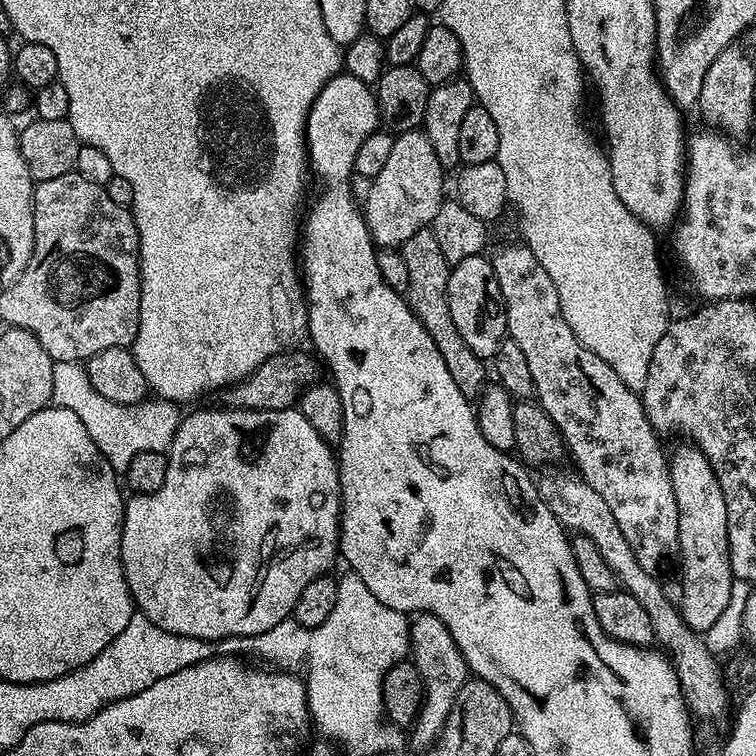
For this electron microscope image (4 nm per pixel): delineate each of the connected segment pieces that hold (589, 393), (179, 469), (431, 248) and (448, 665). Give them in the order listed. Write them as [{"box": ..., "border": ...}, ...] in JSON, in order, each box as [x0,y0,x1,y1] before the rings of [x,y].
[{"box":[490,242,680,578],"border":[[[517,242],[500,248],[490,256],[494,266],[494,274],[498,278],[498,286],[502,290],[502,298],[506,306],[508,319],[508,336],[518,344],[523,357],[530,368],[533,378],[535,399],[542,410],[550,414],[554,426],[562,434],[567,455],[572,456],[575,471],[606,501],[606,506],[614,514],[614,522],[618,522],[618,530],[626,542],[630,542],[630,550],[634,550],[634,558],[638,558],[638,566],[646,570],[646,574],[660,578],[672,567],[677,567],[680,560],[680,543],[678,542],[678,502],[674,502],[674,486],[672,475],[668,473],[669,457],[666,448],[660,445],[661,437],[650,426],[646,418],[643,399],[618,378],[618,374],[598,354],[594,354],[578,338],[574,338],[574,330],[566,326],[566,318],[562,318],[562,306],[558,302],[558,290],[554,290],[554,282],[550,282],[550,274],[542,270],[542,262],[534,258],[527,244]]]},{"box":[120,407,340,642],"border":[[[219,407],[204,408],[189,416],[187,413],[181,419],[178,430],[170,436],[166,480],[158,490],[133,495],[125,503],[124,525],[120,528],[120,561],[139,615],[150,618],[154,626],[162,626],[162,630],[170,634],[182,634],[205,642],[230,640],[234,636],[257,636],[270,630],[270,626],[278,626],[278,622],[289,619],[302,589],[314,582],[314,578],[333,571],[332,563],[338,560],[340,547],[340,466],[333,445],[323,440],[318,430],[306,422],[299,407],[282,410]]]},{"box":[402,227,486,401],"border":[[[431,227],[418,230],[414,238],[410,238],[402,245],[402,251],[406,270],[410,270],[410,282],[406,293],[410,310],[416,315],[418,322],[422,322],[426,334],[434,338],[434,346],[438,346],[438,354],[442,354],[446,370],[450,370],[458,390],[462,390],[468,401],[475,401],[486,387],[486,379],[484,380],[486,364],[478,358],[478,354],[474,354],[474,350],[470,350],[470,346],[466,346],[458,326],[454,326],[454,318],[450,318],[450,302],[446,294],[450,265],[446,262],[446,254],[442,254],[438,238],[434,238]]]},{"box":[408,612,470,754],"border":[[[429,612],[413,615],[408,629],[410,641],[410,659],[415,664],[424,683],[424,701],[415,722],[410,729],[410,748],[421,754],[427,753],[443,730],[451,707],[462,686],[470,679],[468,663],[462,658],[450,630],[438,618]]]}]

